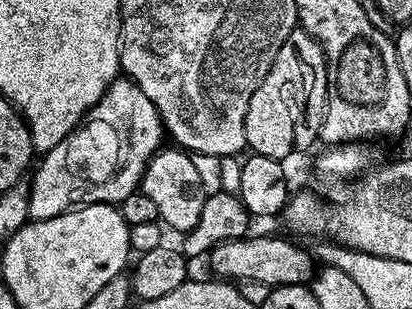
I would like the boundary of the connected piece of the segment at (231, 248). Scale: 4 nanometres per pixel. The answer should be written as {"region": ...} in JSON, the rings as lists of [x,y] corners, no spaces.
{"region":[[[290,237],[287,238],[238,238],[232,242],[223,242],[220,246],[215,247],[209,255],[211,261],[211,270],[216,279],[230,280],[236,284],[243,282],[256,282],[262,288],[274,288],[276,286],[305,286],[316,277],[317,262],[312,257],[312,251],[306,246],[298,246]]]}

